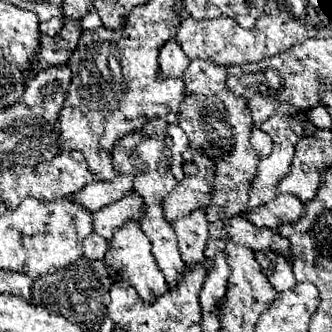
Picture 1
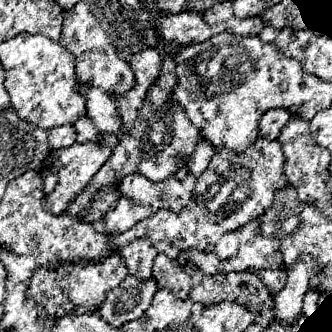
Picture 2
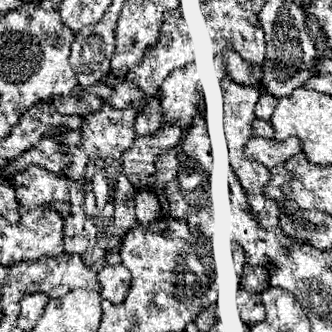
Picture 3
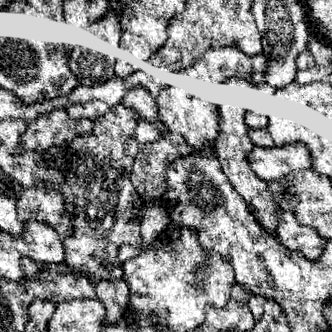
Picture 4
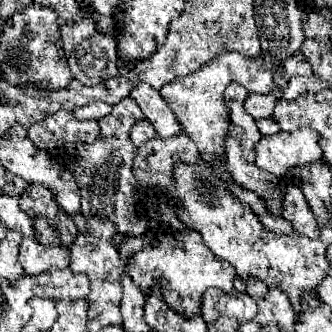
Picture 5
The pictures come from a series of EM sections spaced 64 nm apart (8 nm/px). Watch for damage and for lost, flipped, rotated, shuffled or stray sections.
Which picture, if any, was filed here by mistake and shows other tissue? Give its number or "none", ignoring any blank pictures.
none

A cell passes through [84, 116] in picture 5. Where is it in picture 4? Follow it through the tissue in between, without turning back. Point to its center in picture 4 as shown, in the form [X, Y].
[92, 109]

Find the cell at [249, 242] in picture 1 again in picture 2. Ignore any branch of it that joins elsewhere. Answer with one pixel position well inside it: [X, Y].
[139, 254]

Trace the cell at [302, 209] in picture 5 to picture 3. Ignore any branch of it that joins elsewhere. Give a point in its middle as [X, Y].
[319, 229]

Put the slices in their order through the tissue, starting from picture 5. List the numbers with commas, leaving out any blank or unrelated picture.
5, 4, 3, 2, 1

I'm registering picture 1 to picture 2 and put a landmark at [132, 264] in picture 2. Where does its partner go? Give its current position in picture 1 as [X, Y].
[239, 239]

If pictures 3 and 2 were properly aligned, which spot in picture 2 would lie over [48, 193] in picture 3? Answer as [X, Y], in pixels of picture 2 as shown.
[264, 235]

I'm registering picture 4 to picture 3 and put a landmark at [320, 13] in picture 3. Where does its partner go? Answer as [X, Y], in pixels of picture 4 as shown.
[315, 5]

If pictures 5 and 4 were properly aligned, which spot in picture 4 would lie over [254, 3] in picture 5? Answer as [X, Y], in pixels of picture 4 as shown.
[255, 0]

